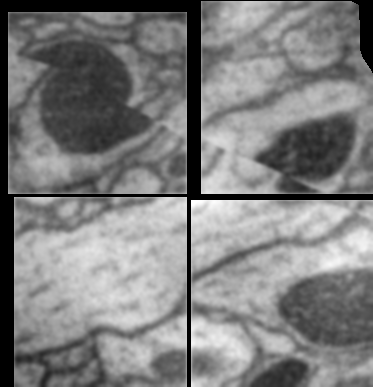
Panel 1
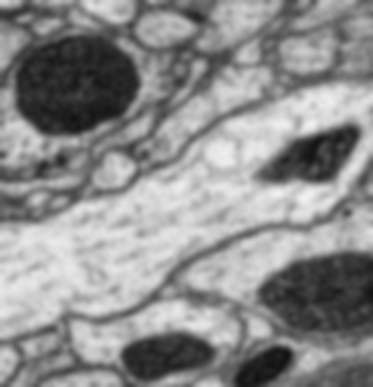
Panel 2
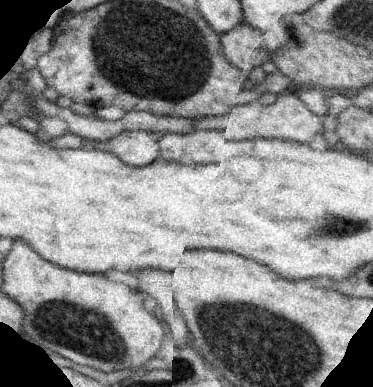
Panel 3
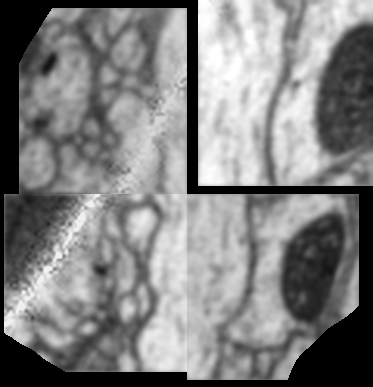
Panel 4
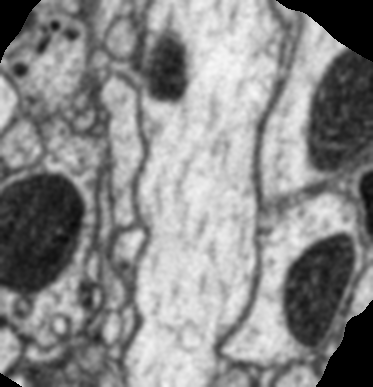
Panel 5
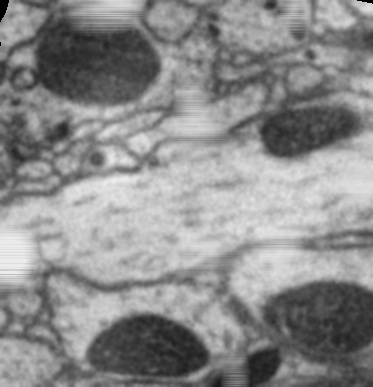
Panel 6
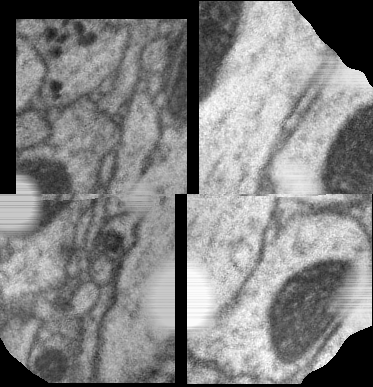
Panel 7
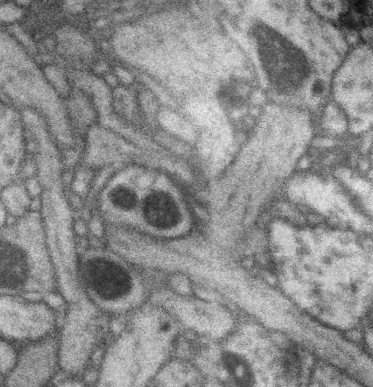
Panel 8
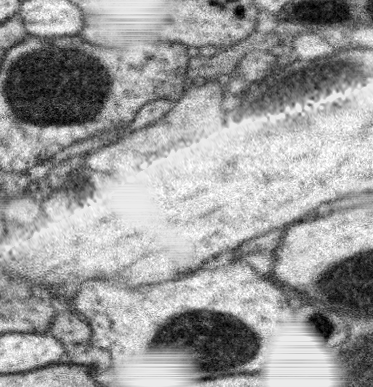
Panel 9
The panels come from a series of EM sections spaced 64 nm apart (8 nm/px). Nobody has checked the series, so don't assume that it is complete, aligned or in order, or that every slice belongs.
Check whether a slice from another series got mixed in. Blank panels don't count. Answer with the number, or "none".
8

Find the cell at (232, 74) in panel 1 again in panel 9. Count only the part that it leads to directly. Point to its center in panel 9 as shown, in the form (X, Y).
(201, 109)

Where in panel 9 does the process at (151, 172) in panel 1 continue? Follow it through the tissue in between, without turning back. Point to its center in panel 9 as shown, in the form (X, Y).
(86, 189)

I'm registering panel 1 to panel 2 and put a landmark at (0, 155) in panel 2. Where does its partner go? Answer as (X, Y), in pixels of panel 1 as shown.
(23, 173)

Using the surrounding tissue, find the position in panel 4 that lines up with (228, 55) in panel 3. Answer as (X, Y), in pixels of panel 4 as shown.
(47, 178)

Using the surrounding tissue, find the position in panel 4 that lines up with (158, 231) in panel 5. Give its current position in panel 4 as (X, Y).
(168, 209)

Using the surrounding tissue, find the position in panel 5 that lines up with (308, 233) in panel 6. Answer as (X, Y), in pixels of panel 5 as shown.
(265, 93)

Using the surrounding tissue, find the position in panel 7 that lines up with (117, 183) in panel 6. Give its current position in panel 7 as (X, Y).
(144, 239)

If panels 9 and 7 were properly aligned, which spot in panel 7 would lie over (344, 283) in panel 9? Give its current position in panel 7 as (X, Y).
(352, 166)

